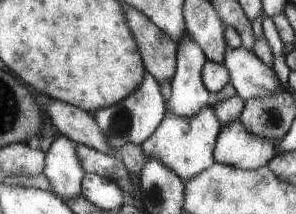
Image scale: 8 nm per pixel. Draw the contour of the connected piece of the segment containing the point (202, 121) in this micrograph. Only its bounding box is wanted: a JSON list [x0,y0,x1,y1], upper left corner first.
[142,105,222,183]

